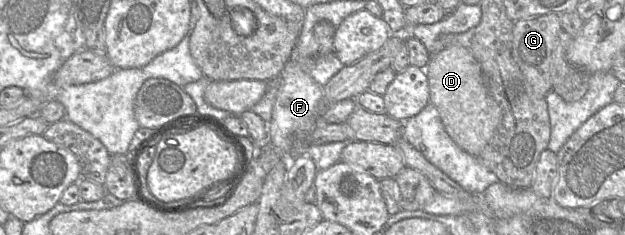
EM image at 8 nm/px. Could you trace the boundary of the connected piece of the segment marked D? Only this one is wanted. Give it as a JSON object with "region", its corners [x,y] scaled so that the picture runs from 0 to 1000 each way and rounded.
{"region":[[[723,191],[691,230],[680,302],[686,430],[701,468],[714,562],[738,634],[765,664],[790,579],[803,506],[800,455],[779,391],[766,268],[750,213]]]}

